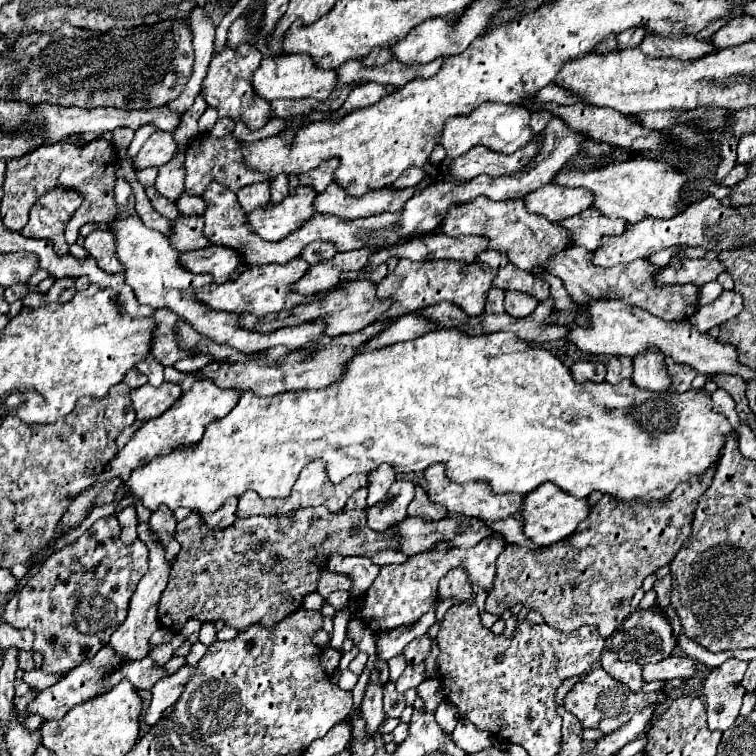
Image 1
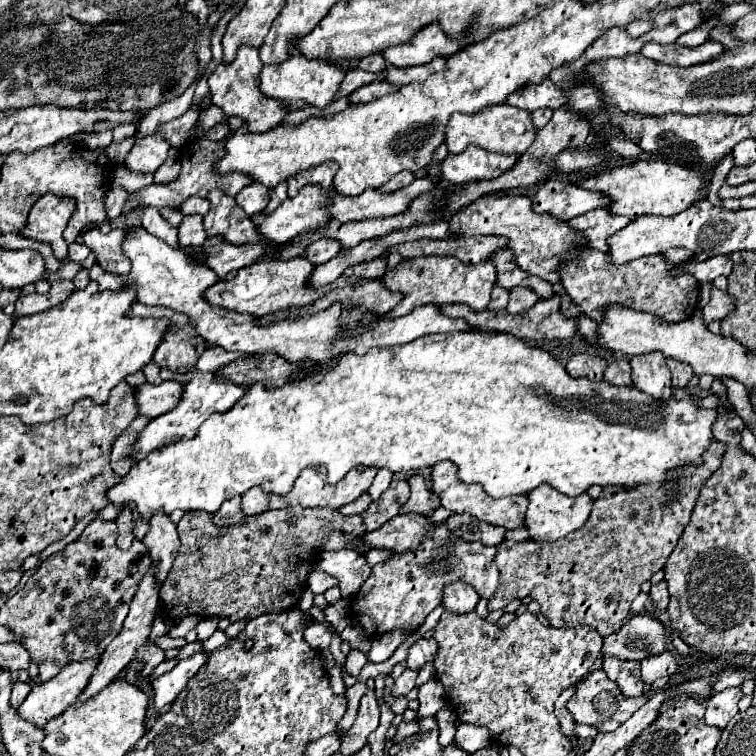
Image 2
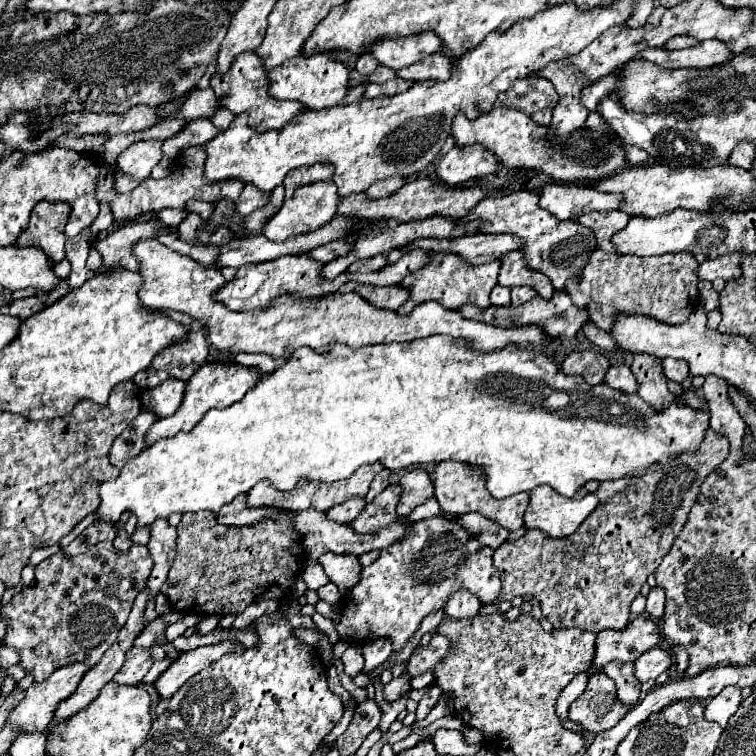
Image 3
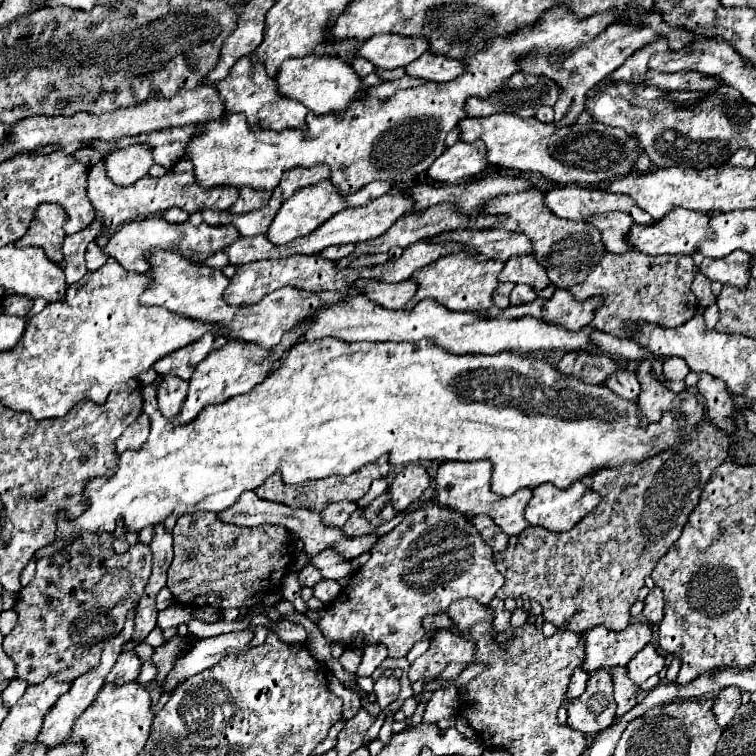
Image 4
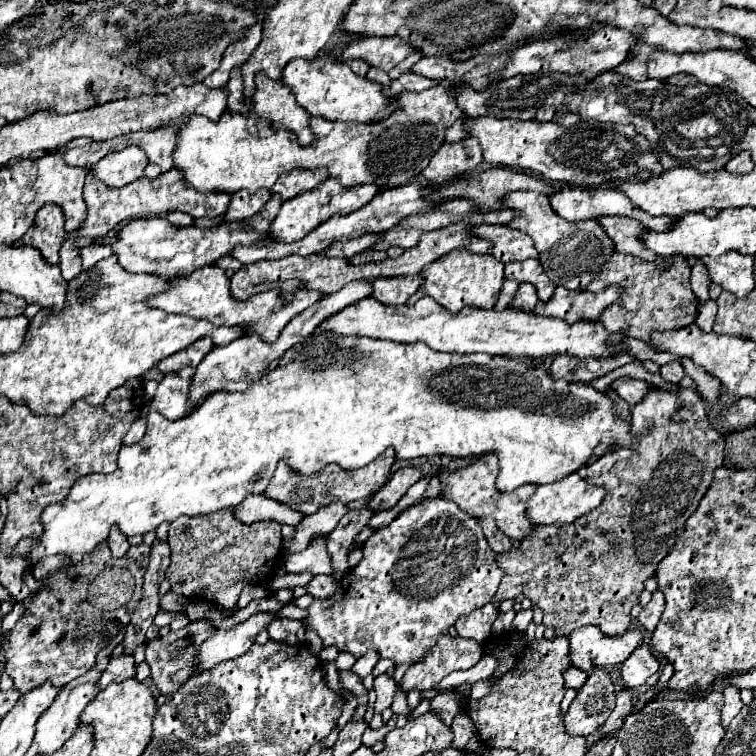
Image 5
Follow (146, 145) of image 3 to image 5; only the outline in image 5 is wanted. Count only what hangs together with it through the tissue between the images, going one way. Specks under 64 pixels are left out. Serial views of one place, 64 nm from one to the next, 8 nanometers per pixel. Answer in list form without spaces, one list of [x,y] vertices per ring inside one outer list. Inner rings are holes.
[[[128,146],[120,152],[106,154],[88,168],[88,174],[100,178],[108,188],[122,188],[142,176],[148,164],[146,152],[140,146]]]

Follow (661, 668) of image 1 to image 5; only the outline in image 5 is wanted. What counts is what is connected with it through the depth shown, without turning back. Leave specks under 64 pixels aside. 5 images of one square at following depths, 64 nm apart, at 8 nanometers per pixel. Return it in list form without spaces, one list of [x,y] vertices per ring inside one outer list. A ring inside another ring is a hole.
[[[638,646],[624,664],[620,664],[620,684],[624,690],[636,690],[646,684],[646,680],[658,670],[658,660],[650,646]]]

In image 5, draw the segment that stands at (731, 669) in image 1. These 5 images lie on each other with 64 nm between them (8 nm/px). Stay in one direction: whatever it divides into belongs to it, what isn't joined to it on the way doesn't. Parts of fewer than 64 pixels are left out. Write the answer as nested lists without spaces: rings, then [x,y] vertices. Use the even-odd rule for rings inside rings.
[[[726,686],[724,690],[724,708],[722,708],[722,726],[728,728],[730,720],[742,710],[742,700],[740,700],[740,690],[736,686]]]

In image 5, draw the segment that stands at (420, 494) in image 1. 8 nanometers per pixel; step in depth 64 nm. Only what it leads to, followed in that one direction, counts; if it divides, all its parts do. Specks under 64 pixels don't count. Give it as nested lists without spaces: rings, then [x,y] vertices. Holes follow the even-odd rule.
[[[400,468],[398,472],[392,474],[392,478],[386,482],[384,488],[380,488],[380,492],[376,492],[376,496],[372,496],[366,504],[366,508],[372,508],[372,510],[388,510],[392,508],[400,498],[402,494],[422,478],[424,474],[416,468]]]

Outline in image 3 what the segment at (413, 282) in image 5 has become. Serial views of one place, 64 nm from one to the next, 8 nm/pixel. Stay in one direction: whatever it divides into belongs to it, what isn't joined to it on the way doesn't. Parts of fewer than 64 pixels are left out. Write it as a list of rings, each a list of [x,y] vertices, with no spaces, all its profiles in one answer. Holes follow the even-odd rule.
[[[358,282],[344,284],[340,292],[358,292],[372,306],[386,308],[386,310],[398,310],[410,298],[410,290],[404,286],[372,286],[372,284],[358,284]]]

